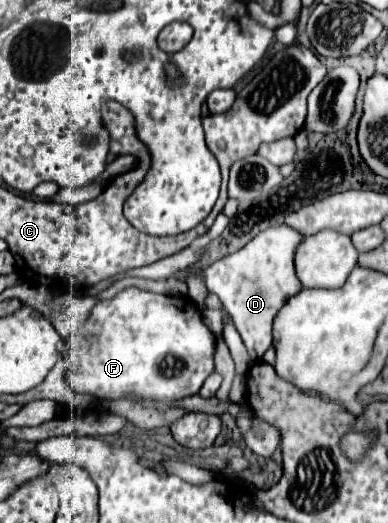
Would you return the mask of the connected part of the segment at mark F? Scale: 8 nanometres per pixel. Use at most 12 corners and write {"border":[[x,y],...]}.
{"border":[[130,286],[74,340],[74,392],[176,402],[214,372],[186,296]]}

